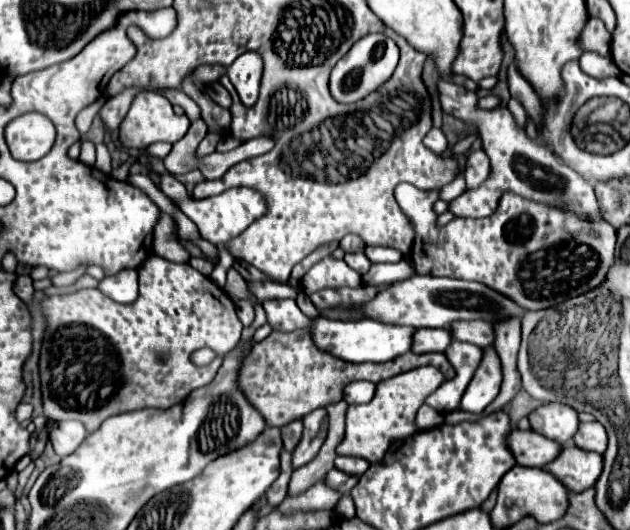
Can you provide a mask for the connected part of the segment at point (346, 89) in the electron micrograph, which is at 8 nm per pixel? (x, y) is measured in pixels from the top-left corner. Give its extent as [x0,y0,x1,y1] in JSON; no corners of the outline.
[330,33,398,103]

